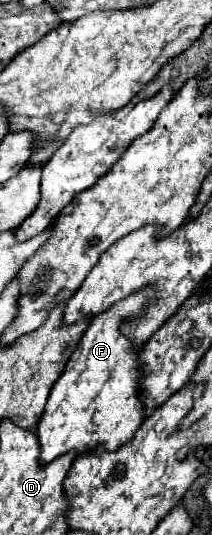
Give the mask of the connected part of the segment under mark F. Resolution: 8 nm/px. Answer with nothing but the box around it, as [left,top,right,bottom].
[37,284,157,462]

